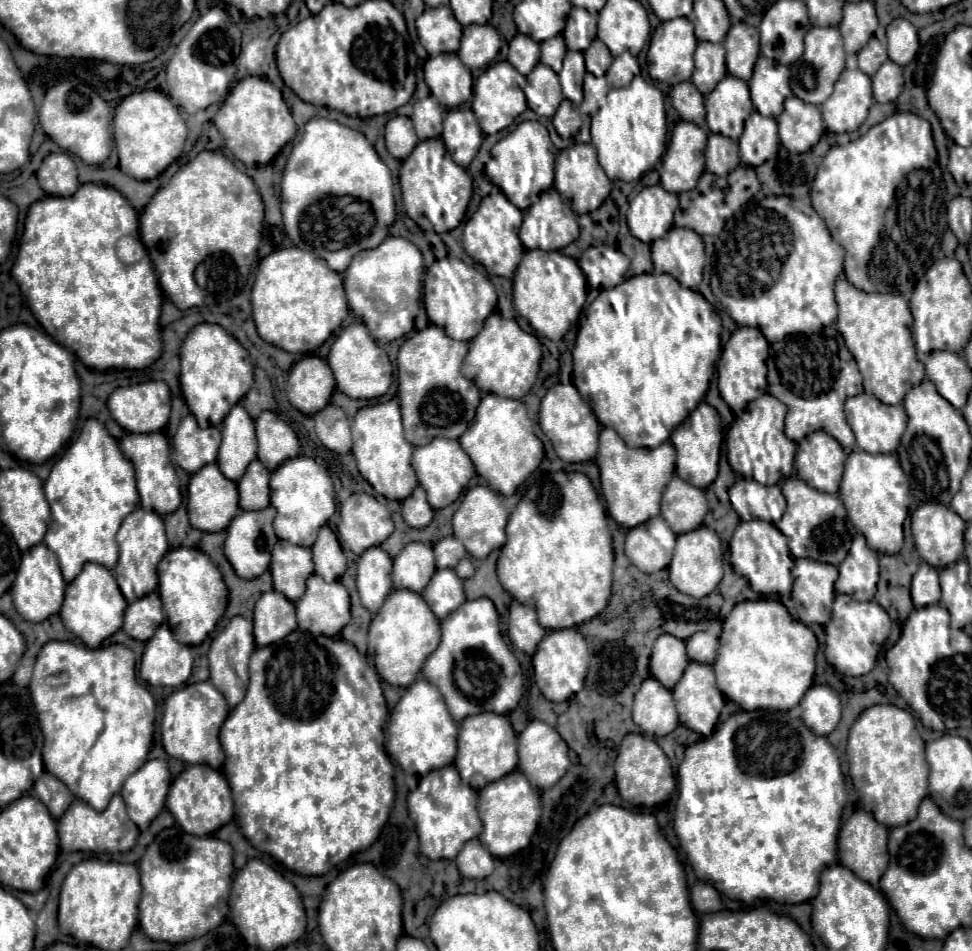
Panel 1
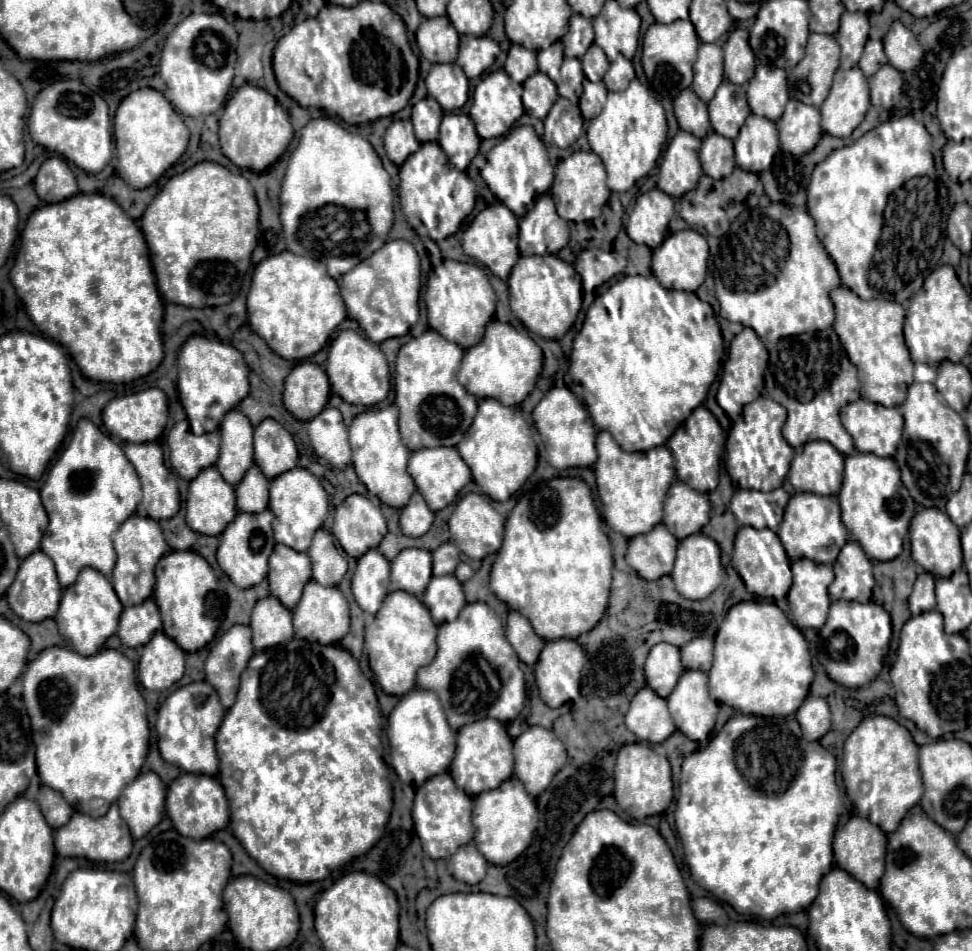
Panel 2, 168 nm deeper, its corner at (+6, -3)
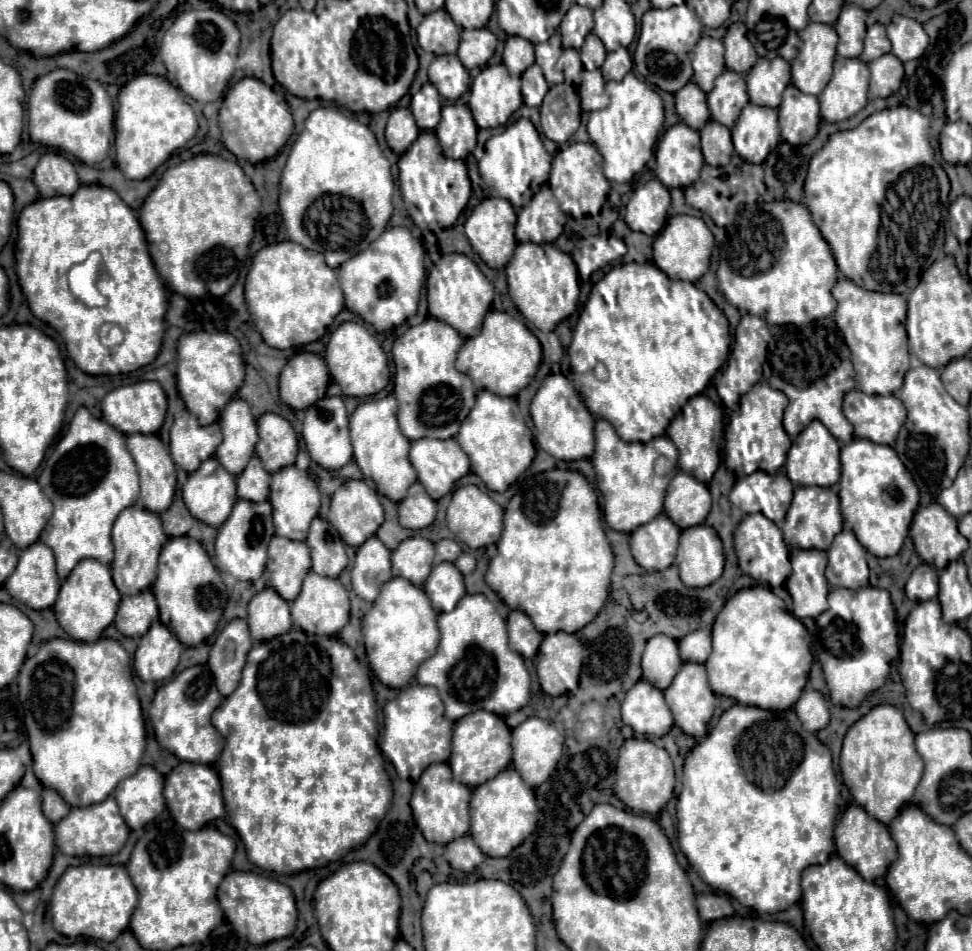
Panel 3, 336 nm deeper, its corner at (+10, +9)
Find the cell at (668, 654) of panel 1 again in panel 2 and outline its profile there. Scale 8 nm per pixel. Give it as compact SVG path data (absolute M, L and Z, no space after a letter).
M656 644L646 660L644 666L646 672L646 684L662 698L668 698L674 690L680 674L684 672L684 666L680 662L680 650L672 644Z

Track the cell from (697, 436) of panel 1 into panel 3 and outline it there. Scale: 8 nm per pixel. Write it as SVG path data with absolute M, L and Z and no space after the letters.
M698 394L690 398L690 402L682 408L682 412L670 422L668 426L668 438L676 444L680 458L678 458L678 468L700 482L710 482L718 462L720 462L720 444L724 436L724 424L722 424L722 408L714 404L710 398L704 394Z

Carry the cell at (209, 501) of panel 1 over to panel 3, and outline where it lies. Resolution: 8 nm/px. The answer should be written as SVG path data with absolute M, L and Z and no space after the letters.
M208 458L188 476L188 482L182 488L182 498L194 518L218 528L230 516L236 502L236 480L216 458Z

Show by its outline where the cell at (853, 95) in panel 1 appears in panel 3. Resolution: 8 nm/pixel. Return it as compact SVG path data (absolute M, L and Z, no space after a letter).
M836 58L834 74L818 96L820 114L826 122L840 122L866 106L868 64L860 58Z

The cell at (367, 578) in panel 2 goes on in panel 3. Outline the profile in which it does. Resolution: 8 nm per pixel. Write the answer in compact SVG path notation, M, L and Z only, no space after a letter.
M370 536L356 550L356 560L352 568L352 588L360 598L374 602L382 584L390 578L390 550L376 536Z

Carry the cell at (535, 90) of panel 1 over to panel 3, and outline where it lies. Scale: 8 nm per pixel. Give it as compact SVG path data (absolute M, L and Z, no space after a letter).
M538 64L530 66L524 74L522 74L522 96L524 96L524 104L526 106L540 106L542 98L546 96L548 90L548 82L542 74L542 68Z

